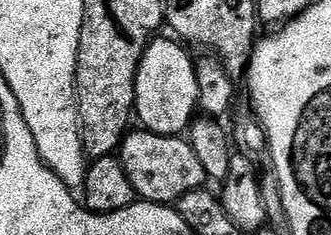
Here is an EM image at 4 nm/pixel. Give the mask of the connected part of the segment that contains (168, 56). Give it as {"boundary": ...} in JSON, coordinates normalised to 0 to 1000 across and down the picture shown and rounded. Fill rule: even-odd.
{"boundary":[[[489,157],[444,196],[414,285],[405,494],[417,528],[456,566],[535,583],[568,562],[595,481],[595,302],[583,243],[562,226],[568,213],[538,170]]]}

